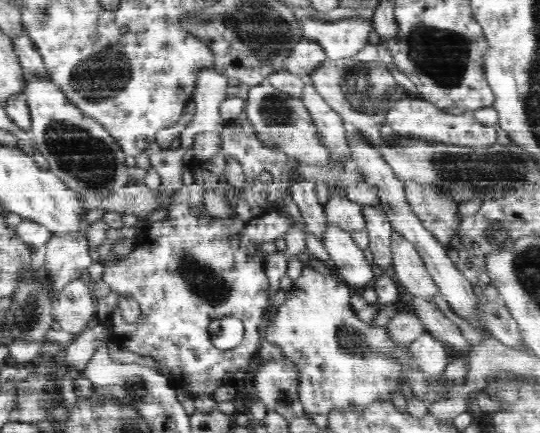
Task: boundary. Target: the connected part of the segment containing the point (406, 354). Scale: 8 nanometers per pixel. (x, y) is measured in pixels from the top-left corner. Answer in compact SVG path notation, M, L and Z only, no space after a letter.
M309 265L303 268L302 277L294 280L294 285L292 291L290 293L286 293L287 298L284 303L279 305L276 311L276 315L274 315L274 319L269 324L266 324L266 327L262 329L263 338L268 341L268 343L274 343L274 345L278 345L280 349L282 349L282 357L283 359L287 359L290 363L295 365L296 370L298 370L298 397L300 398L300 403L303 405L305 413L308 415L324 415L329 412L329 409L333 406L348 406L348 405L356 405L356 406L365 406L368 402L376 401L377 398L384 398L388 401L392 401L392 395L394 393L407 392L409 388L407 387L407 370L412 367L412 369L416 369L418 371L419 367L414 364L414 360L412 360L412 356L410 356L410 350L408 350L408 346L398 346L394 340L392 340L392 336L390 336L390 332L388 332L388 328L385 326L376 326L369 322L363 322L358 318L352 306L350 306L350 289L348 288L348 284L344 281L338 281L338 279L334 279L334 275L324 277L324 275L320 275L318 271L314 271L314 269Z

